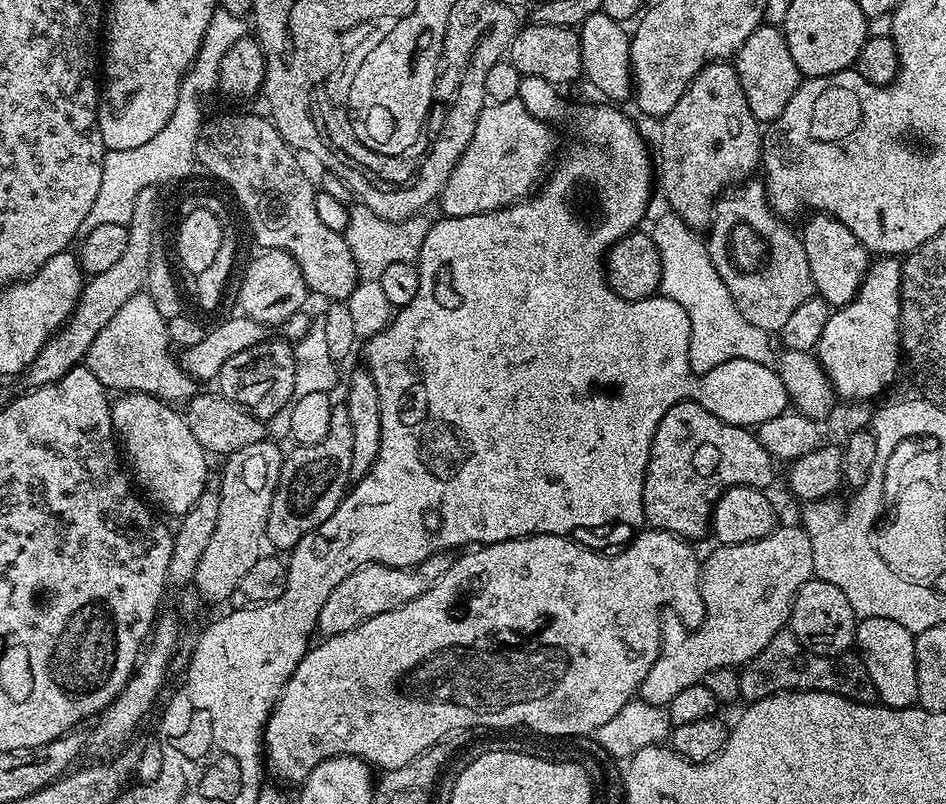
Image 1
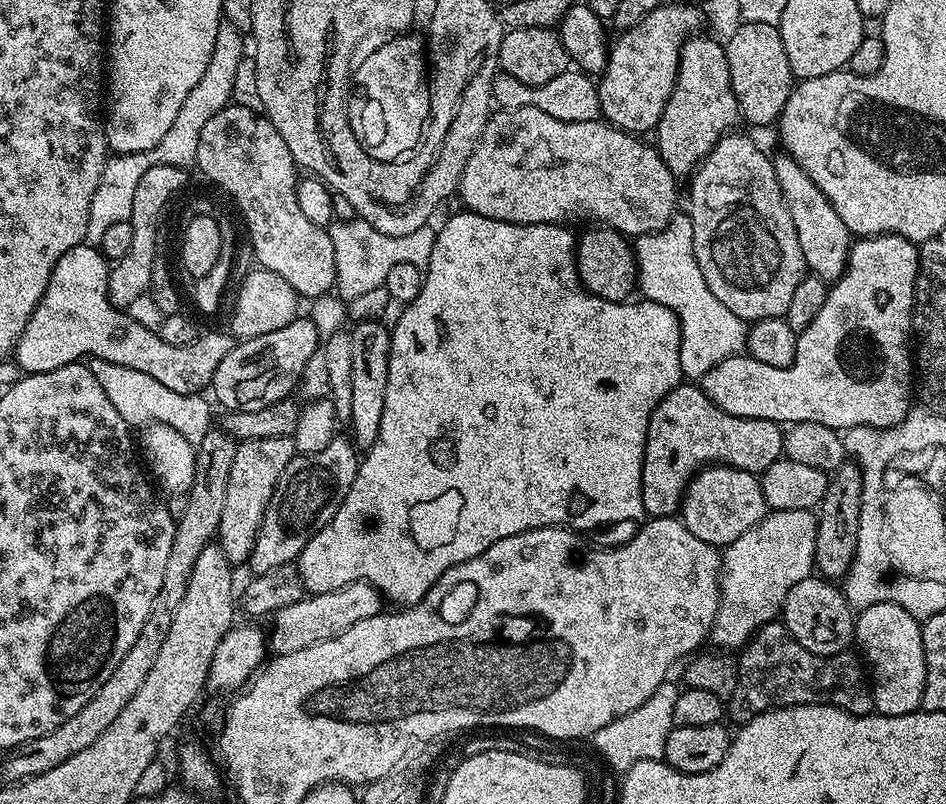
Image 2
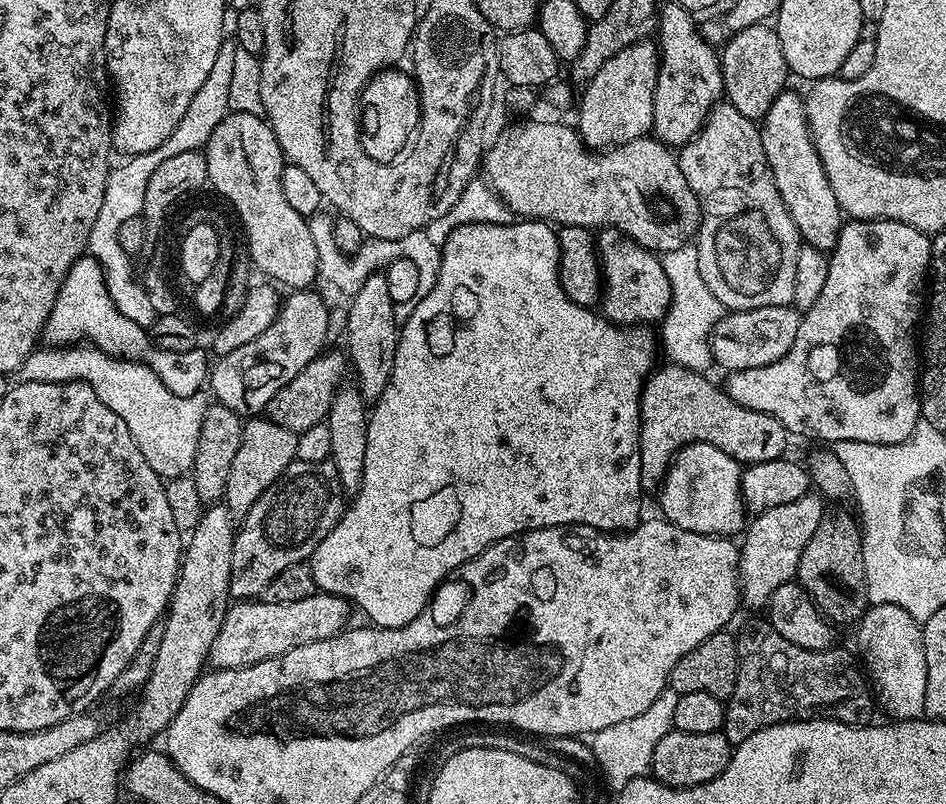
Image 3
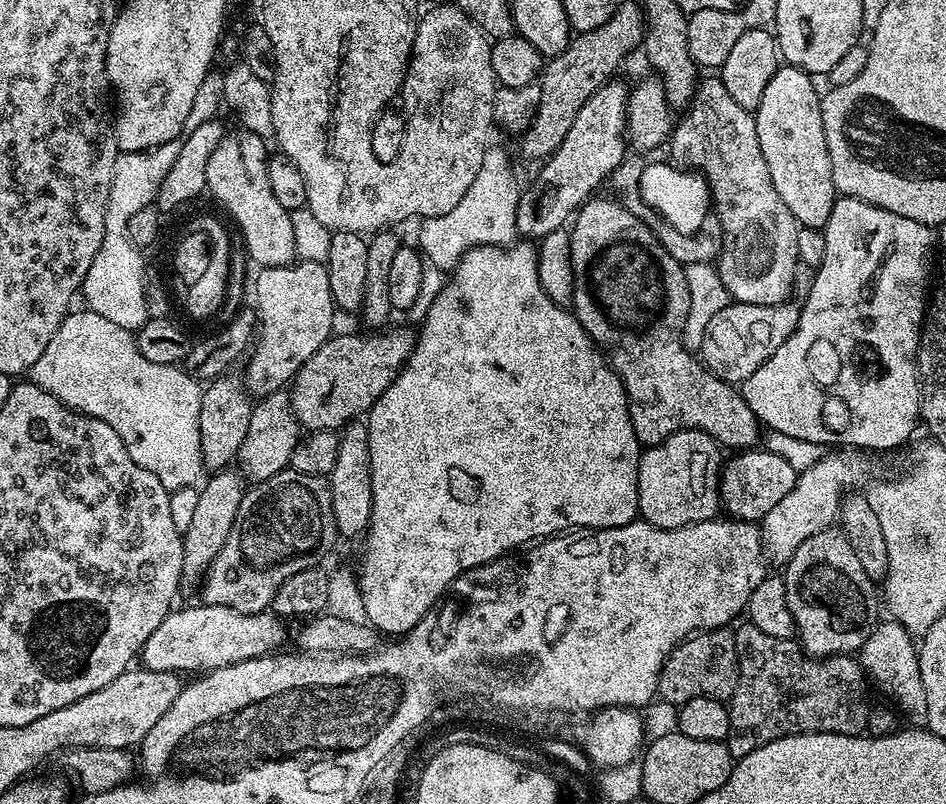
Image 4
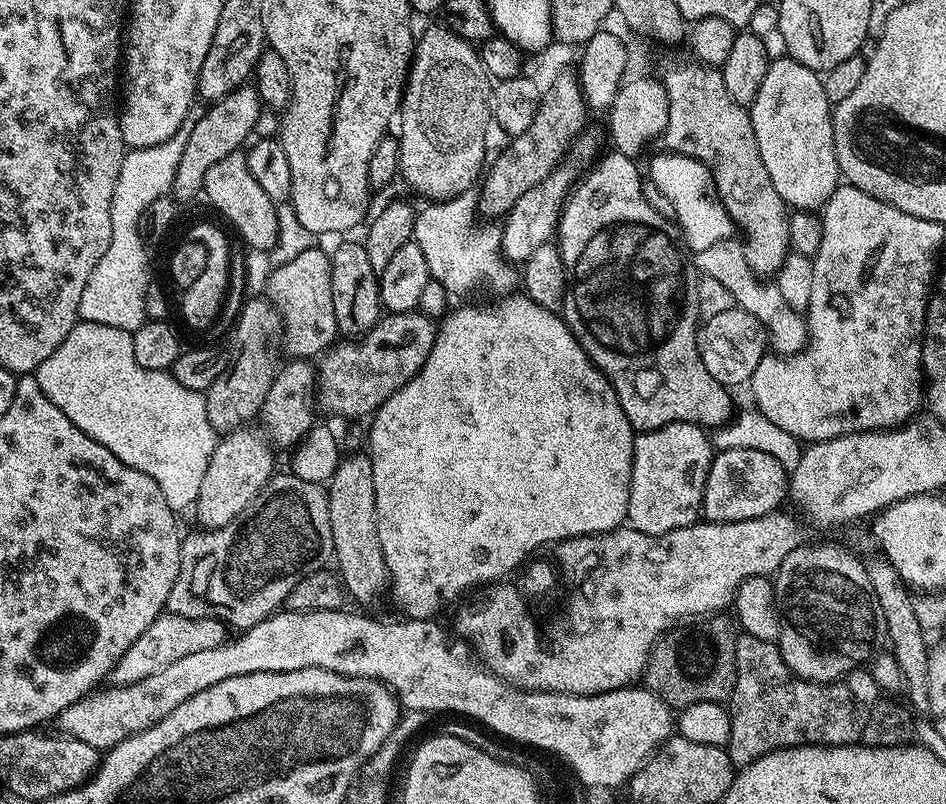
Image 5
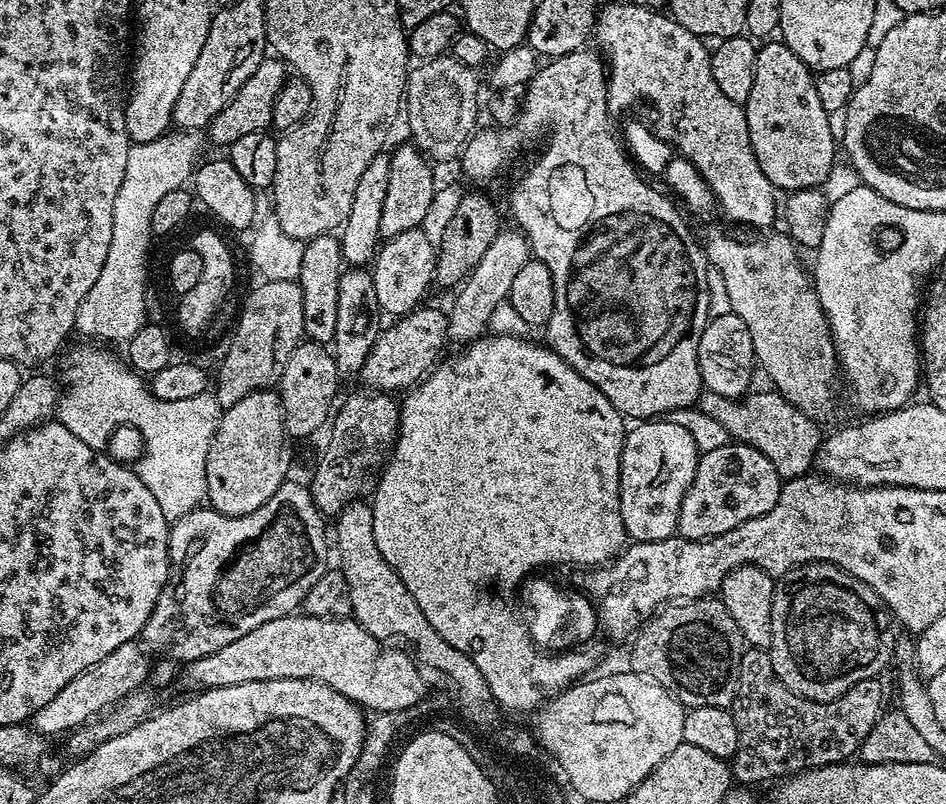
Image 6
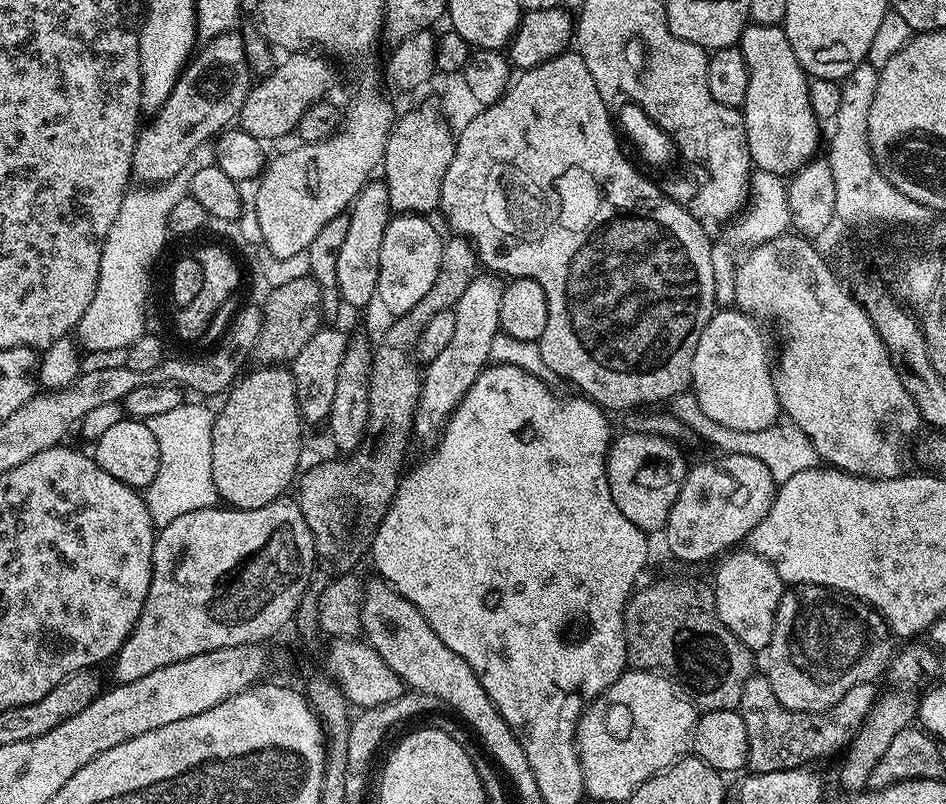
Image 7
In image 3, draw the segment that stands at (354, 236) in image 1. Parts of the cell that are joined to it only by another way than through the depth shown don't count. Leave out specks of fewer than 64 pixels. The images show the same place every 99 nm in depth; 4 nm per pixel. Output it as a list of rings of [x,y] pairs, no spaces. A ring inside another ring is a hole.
[[[321,210],[312,217],[309,217],[310,234],[313,235],[314,246],[318,249],[319,277],[326,280],[332,287],[345,294],[345,297],[352,297],[365,284],[366,279],[376,272],[381,272],[388,267],[390,262],[400,258],[410,258],[414,266],[418,266],[419,272],[419,297],[425,296],[434,288],[434,283],[440,277],[441,245],[434,243],[425,229],[416,229],[400,239],[376,236],[367,239],[362,247],[352,255],[341,251],[334,242],[333,217]]]

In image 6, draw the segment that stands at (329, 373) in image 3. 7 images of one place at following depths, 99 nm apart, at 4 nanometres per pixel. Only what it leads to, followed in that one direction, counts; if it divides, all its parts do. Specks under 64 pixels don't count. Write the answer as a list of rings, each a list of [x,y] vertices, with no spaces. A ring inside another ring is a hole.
[[[421,306],[393,319],[391,323],[389,328],[387,325],[381,331],[379,338],[374,342],[374,350],[370,350],[370,358],[366,358],[359,379],[364,380],[365,389],[400,394],[419,384],[437,367],[441,359],[440,351],[443,350],[444,344],[449,343],[448,312],[445,309]]]

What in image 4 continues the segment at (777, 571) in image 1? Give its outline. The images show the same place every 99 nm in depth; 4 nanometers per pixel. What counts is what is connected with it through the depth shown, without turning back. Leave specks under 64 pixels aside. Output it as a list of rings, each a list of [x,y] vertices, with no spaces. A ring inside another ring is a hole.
[[[832,450],[829,456],[824,456],[821,460],[816,460],[808,469],[801,471],[797,475],[794,482],[794,490],[790,490],[790,494],[786,494],[786,498],[782,498],[782,502],[778,502],[778,506],[774,506],[774,510],[770,510],[770,514],[766,514],[763,520],[759,521],[760,541],[764,547],[765,557],[769,561],[772,560],[777,566],[787,564],[788,559],[794,554],[794,550],[798,546],[802,546],[802,542],[806,542],[806,538],[810,538],[810,534],[818,534],[823,528],[831,528],[837,523],[840,515],[840,504],[844,500],[849,490],[856,490],[861,487],[860,483],[868,476],[868,460],[863,451],[860,450]]]

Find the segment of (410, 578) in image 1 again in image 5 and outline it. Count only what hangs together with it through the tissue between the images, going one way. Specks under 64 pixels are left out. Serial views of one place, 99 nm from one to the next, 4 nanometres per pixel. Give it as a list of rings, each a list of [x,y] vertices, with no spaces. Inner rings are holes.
[[[161,614],[146,630],[142,630],[142,638],[118,658],[118,662],[108,673],[106,680],[109,685],[133,684],[142,682],[142,678],[150,678],[150,674],[158,674],[158,670],[166,670],[174,662],[186,658],[186,654],[195,654],[198,650],[214,650],[214,646],[225,643],[225,625],[218,620],[195,620],[185,616]]]

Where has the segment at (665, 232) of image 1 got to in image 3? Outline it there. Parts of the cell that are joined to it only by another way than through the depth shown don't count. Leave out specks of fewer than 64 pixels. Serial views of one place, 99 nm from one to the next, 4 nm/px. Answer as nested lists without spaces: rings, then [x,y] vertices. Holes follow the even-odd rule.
[[[681,242],[674,250],[663,253],[666,278],[670,278],[672,301],[668,313],[659,325],[658,344],[668,355],[667,359],[684,368],[704,366],[700,364],[713,363],[712,358],[712,332],[716,324],[726,315],[726,309],[714,294],[710,294],[710,286],[702,282],[702,270],[698,270],[698,250],[695,243]]]

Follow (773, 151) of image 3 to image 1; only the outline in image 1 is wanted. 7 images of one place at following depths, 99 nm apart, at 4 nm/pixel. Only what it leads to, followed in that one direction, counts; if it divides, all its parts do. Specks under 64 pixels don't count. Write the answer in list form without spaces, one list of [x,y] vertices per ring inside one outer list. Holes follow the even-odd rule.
[[[816,212],[804,224],[802,239],[806,250],[806,262],[810,262],[810,274],[814,278],[815,295],[823,298],[833,309],[843,304],[849,304],[858,294],[864,276],[868,272],[870,253],[842,222],[834,217],[827,216],[825,212]]]

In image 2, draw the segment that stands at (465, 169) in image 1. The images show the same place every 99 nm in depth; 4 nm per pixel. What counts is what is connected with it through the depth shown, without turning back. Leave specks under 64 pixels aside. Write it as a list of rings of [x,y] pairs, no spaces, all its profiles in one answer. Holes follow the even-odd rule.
[[[530,105],[522,106],[520,109],[506,109],[493,111],[486,122],[486,130],[482,130],[482,138],[470,154],[470,162],[466,162],[466,170],[460,179],[458,196],[464,199],[463,207],[469,212],[477,212],[480,216],[501,220],[507,224],[547,224],[563,223],[578,213],[586,218],[597,218],[595,220],[601,225],[612,227],[617,232],[624,234],[629,238],[635,238],[646,233],[654,233],[664,229],[672,216],[677,213],[676,202],[678,192],[676,184],[677,177],[668,166],[662,161],[662,158],[651,143],[644,143],[637,135],[624,132],[613,127],[604,120],[594,120],[588,122],[566,122],[549,116],[545,111],[532,108]]]

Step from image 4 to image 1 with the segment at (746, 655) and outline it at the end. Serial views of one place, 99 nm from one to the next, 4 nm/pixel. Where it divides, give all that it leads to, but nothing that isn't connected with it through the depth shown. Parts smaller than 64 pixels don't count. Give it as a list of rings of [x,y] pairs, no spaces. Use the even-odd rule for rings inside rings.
[[[791,630],[774,634],[766,647],[754,654],[748,664],[739,669],[740,700],[751,702],[773,696],[775,692],[829,692],[859,704],[871,704],[876,700],[874,682],[855,651],[849,650],[838,656],[815,656]]]

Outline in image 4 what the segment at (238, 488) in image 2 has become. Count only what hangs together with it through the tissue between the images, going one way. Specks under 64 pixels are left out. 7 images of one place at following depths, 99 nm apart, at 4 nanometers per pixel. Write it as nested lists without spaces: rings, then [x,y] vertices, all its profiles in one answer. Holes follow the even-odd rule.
[[[281,390],[269,396],[259,397],[253,403],[250,427],[242,441],[238,457],[238,468],[249,481],[268,480],[274,474],[285,471],[290,465],[296,444],[302,440],[302,429],[292,412],[292,397]]]

